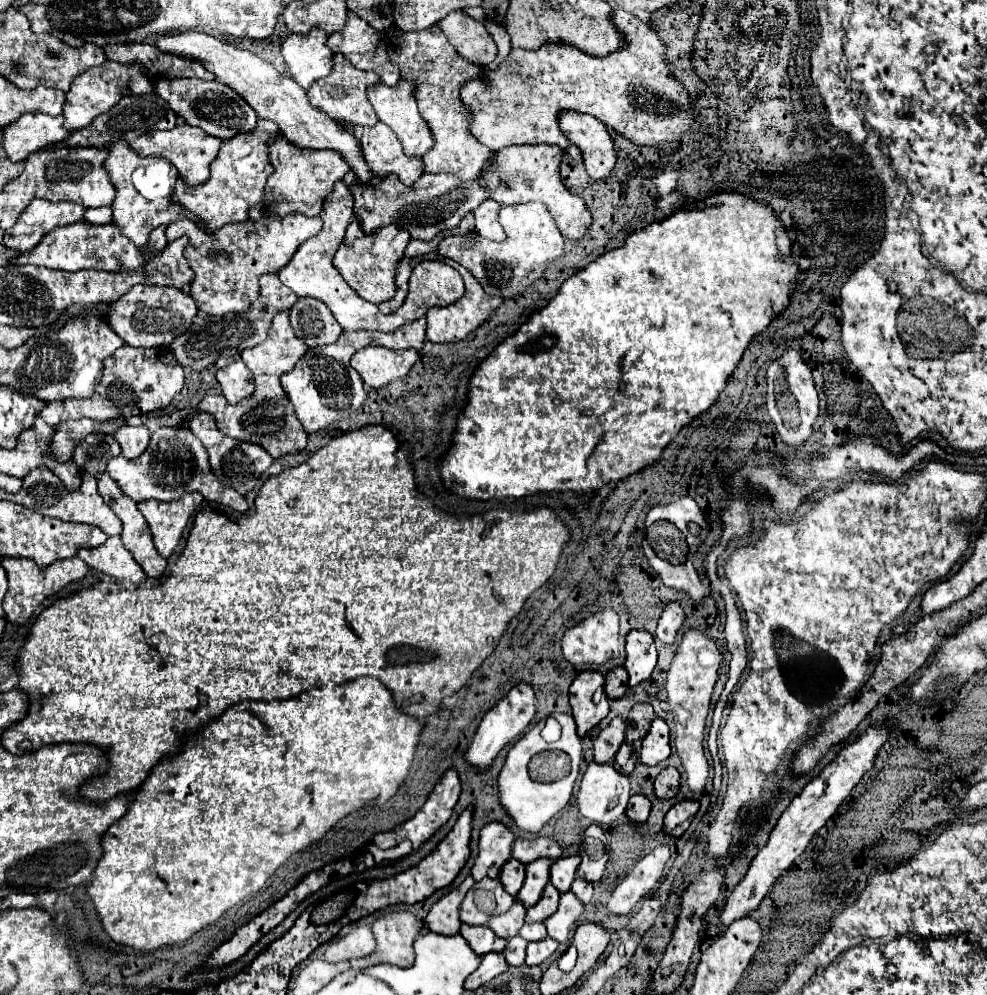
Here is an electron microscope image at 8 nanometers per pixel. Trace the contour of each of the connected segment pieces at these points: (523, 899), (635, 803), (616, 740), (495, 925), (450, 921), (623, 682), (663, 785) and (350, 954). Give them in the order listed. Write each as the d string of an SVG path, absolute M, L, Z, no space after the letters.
M535 860L525 866L525 882L515 896L515 900L521 902L525 908L531 908L533 904L539 902L541 892L549 882L549 866L551 860Z
M635 794L631 796L629 800L629 806L627 806L627 818L635 824L645 824L647 822L647 816L649 816L649 810L651 810L651 802L647 796L643 794Z
M615 718L595 738L593 760L597 760L597 764L611 764L623 742L625 742L625 722L623 718Z
M513 904L513 908L501 916L493 916L489 920L489 928L499 936L499 938L513 938L519 934L521 926L525 924L525 908L521 904Z
M451 890L447 896L443 896L427 914L427 926L429 930L445 936L453 936L459 932L461 920L459 920L459 904L465 896L465 890Z
M615 668L605 676L605 694L609 698L621 698L627 692L627 676L623 668Z
M669 766L665 770L659 772L659 776L655 778L655 796L657 798L673 798L679 792L679 772Z
M355 926L349 930L345 936L333 938L327 948L323 958L333 964L333 960L351 960L351 958L363 958L369 956L376 948L376 941L369 926Z

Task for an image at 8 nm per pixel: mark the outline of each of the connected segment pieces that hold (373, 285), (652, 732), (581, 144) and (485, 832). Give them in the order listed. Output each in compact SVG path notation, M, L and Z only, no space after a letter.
M353 216L351 224L347 226L345 240L341 242L339 250L333 256L335 268L341 272L341 276L347 280L347 284L367 302L381 304L395 296L395 266L403 258L405 246L409 242L409 232L403 230L397 224L389 224L385 228L379 228L371 234L365 234L359 220Z
M655 718L647 736L641 740L639 762L645 766L657 766L671 754L669 748L669 726L663 718Z
M565 112L561 116L561 130L583 152L587 174L593 180L603 180L613 172L613 138L595 116Z
M491 822L483 826L479 836L479 854L471 868L471 876L475 882L481 878L497 878L501 866L511 858L511 844L515 836L511 830L499 822Z

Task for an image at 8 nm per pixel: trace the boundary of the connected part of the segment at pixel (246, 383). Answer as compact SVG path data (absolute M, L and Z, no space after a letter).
M237 358L229 366L221 368L217 372L217 380L219 380L223 396L227 398L229 404L237 404L237 402L249 398L255 390L253 376L251 376L249 368L245 368L241 358Z

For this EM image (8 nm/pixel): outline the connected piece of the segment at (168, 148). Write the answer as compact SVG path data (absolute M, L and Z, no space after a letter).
M181 124L175 130L165 130L165 132L157 130L157 132L139 136L137 140L131 142L129 148L141 157L163 156L163 158L171 160L175 164L175 168L179 170L179 176L185 180L185 184L199 186L203 182L207 182L207 178L209 178L209 166L217 158L219 146L221 146L221 140L217 140L217 138L201 132L201 128L195 128L195 126L189 126L189 124Z

